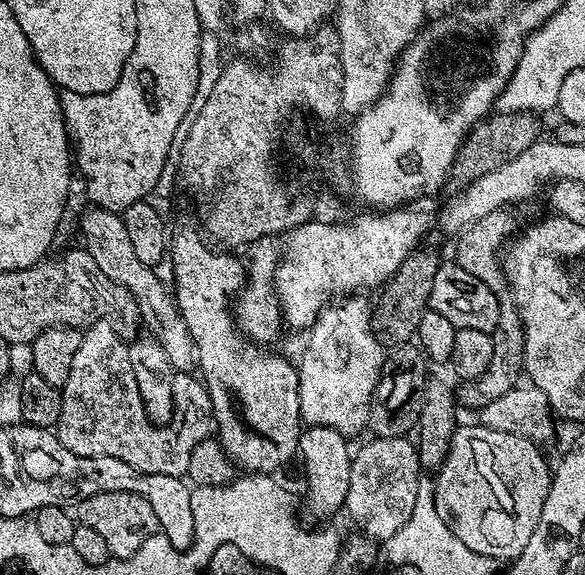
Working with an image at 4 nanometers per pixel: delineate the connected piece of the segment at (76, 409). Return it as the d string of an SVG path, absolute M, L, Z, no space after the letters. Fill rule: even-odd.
M101 320L83 331L84 339L78 353L74 355L74 364L70 364L70 380L66 380L60 392L62 416L58 416L54 427L56 438L78 456L118 456L118 460L126 460L126 464L130 464L130 468L138 468L138 472L175 478L187 475L194 448L198 448L202 440L213 437L216 428L208 390L199 377L191 378L191 373L188 372L177 373L172 396L172 419L167 426L156 426L152 422L149 426L132 426L132 430L128 430L128 414L116 414L116 418L108 414L108 342L112 342L112 334L116 329L111 321Z

